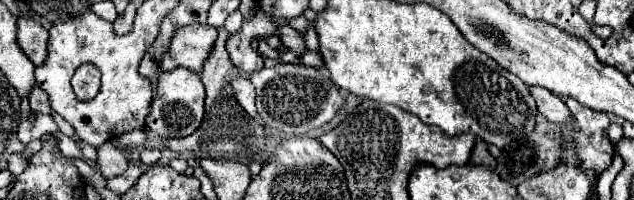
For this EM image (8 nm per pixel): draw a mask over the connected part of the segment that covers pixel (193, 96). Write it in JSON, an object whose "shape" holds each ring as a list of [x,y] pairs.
{"shape":[[[187,68],[161,72],[157,78],[157,90],[145,126],[163,138],[185,138],[193,134],[203,120],[203,112],[205,112],[203,100],[205,100],[205,88],[197,72],[191,72]]]}

